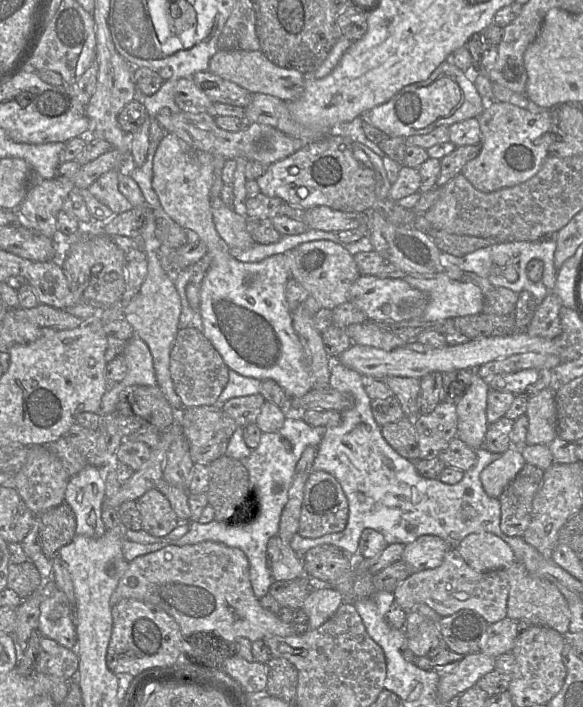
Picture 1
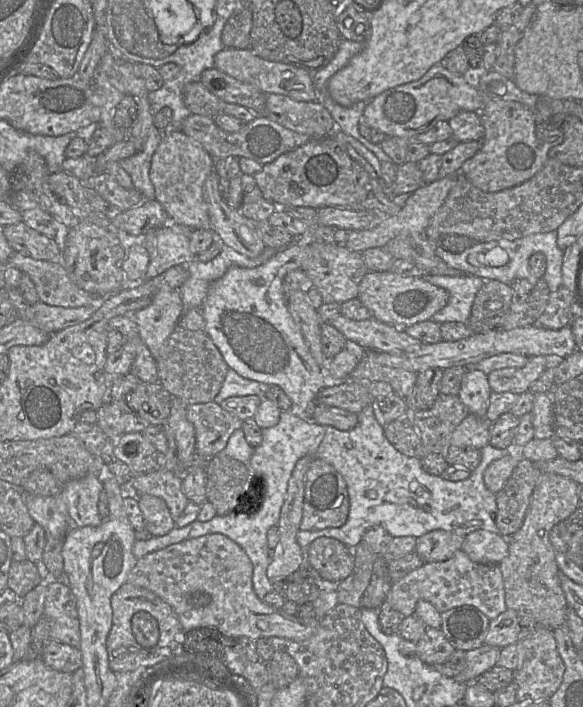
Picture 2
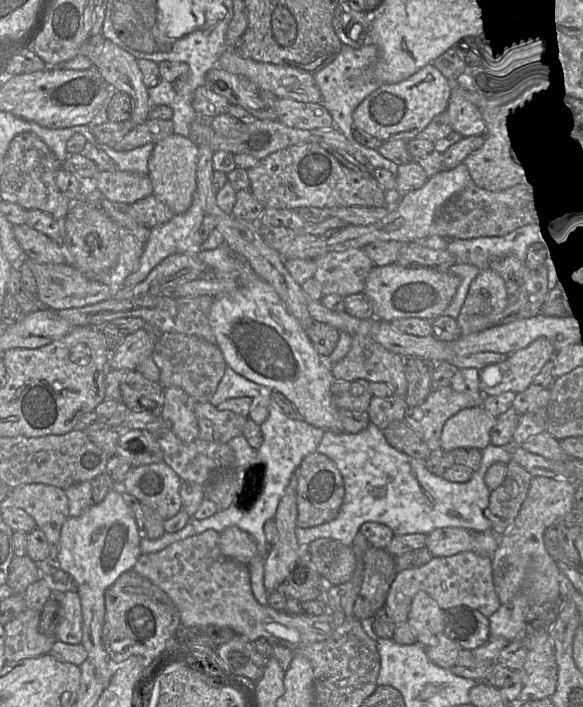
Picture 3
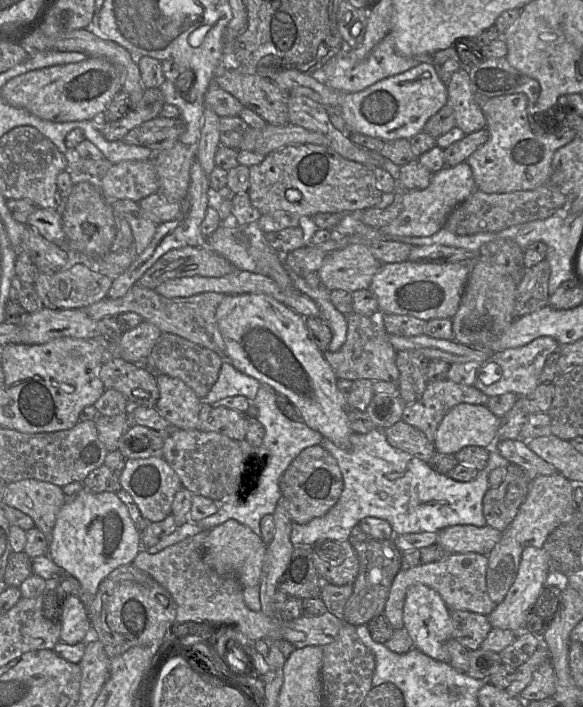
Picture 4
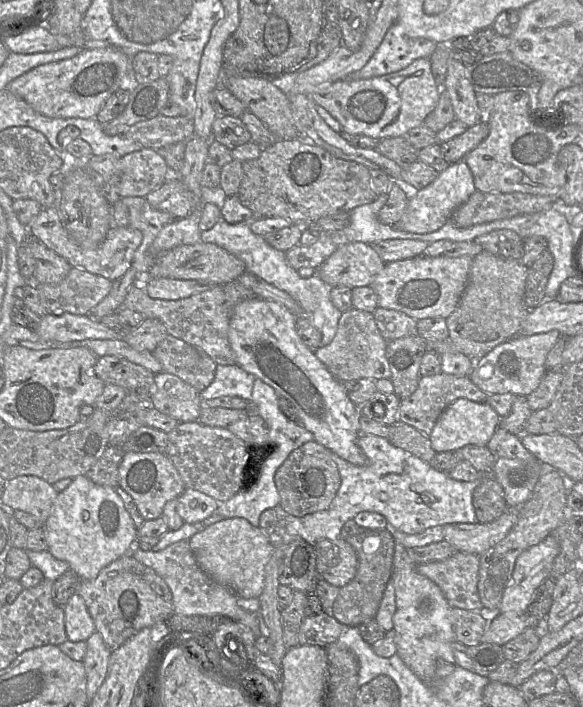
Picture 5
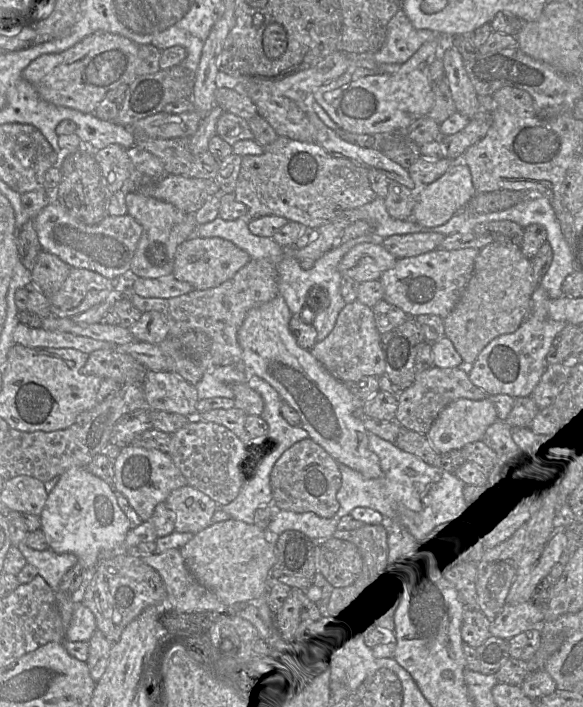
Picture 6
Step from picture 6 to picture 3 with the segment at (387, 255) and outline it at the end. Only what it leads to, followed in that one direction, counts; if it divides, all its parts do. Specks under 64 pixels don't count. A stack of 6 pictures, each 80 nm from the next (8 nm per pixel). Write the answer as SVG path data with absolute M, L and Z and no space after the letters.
M362 248L330 252L315 261L314 279L323 296L337 294L345 298L363 293L366 279L375 267Z

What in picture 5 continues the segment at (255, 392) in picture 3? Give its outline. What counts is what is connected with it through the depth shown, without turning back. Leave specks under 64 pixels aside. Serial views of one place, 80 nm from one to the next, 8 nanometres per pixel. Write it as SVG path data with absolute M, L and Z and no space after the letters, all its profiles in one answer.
M237 364L217 365L212 383L201 391L201 400L222 396L240 397L249 401L252 396L255 376L243 370Z

